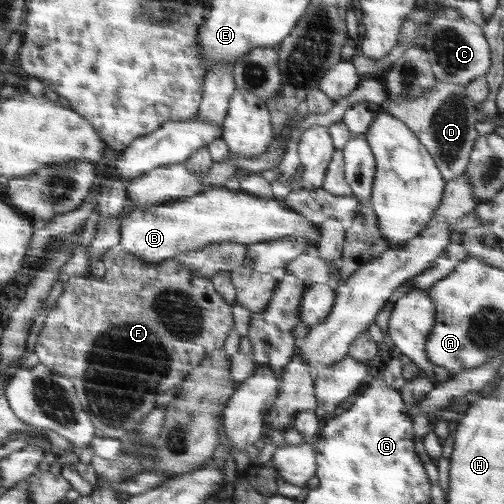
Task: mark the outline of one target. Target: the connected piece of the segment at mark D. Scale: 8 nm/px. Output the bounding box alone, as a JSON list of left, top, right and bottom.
[381,79,480,183]

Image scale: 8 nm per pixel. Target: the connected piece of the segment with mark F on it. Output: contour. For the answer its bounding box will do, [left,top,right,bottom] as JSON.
[35,245,235,439]

